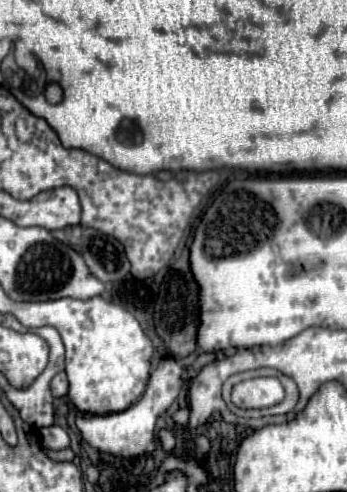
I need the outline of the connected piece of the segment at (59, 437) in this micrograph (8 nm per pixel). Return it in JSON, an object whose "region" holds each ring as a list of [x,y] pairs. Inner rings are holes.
{"region":[[[60,426],[42,428],[42,430],[40,430],[40,436],[42,436],[42,444],[44,444],[44,448],[60,450],[60,448],[70,447],[70,437],[67,431]]]}

